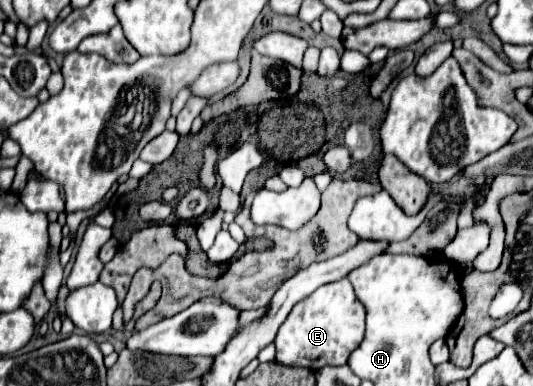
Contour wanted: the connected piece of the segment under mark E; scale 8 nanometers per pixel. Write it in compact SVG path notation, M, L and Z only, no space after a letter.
M348 279L326 283L312 295L298 301L286 321L280 325L274 339L276 361L288 367L322 369L328 365L346 365L350 353L360 345L364 337L366 309L358 301Z

